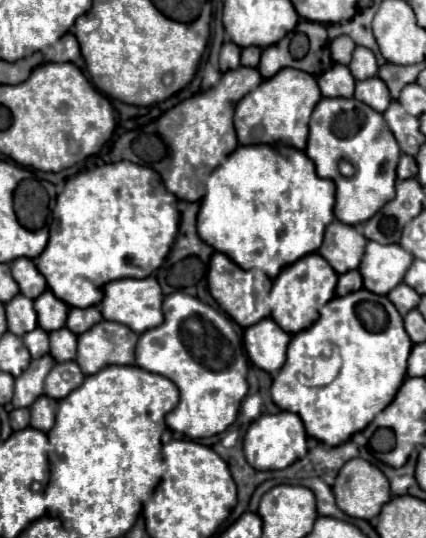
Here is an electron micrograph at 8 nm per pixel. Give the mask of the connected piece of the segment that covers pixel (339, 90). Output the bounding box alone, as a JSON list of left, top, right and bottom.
[318,63,356,97]

